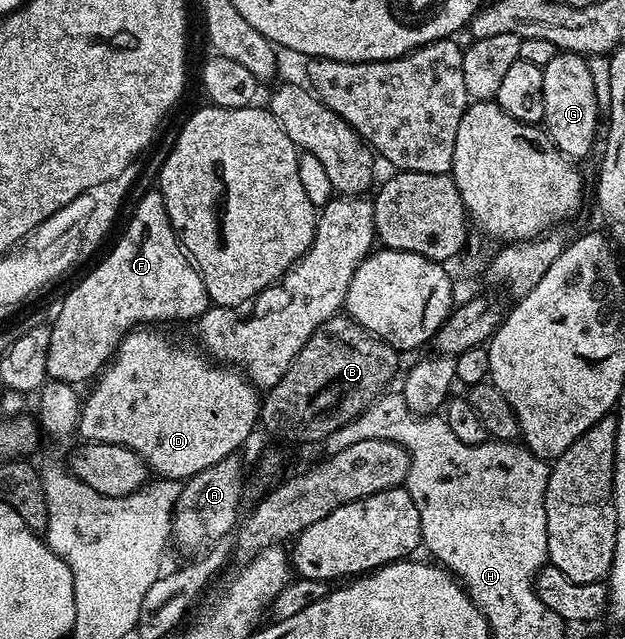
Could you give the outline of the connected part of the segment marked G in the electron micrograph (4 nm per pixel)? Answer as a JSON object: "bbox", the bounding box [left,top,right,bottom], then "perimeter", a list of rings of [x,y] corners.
{"bbox":[542,52,599,160],"perimeter":[[[556,52],[552,60],[542,67],[544,76],[544,108],[546,116],[544,129],[550,139],[560,148],[560,152],[571,160],[586,158],[594,146],[594,137],[599,137],[596,88],[592,84],[590,63],[583,55],[569,52]]]}

